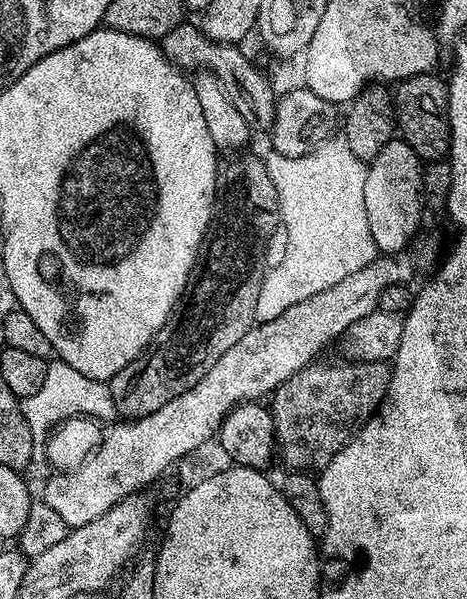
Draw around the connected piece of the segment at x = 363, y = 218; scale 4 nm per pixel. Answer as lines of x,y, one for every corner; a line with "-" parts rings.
331,137
306,156
295,159
267,158
266,168
272,177
272,185
276,185
280,223
284,231
286,227
286,252
278,267
271,271
269,268
262,276
260,297
254,310
258,323
272,321
280,317
284,309
296,305
296,301
304,301
312,297
312,293
320,293
320,289
328,289
336,285
336,281
344,281
344,277
356,273
356,269
364,269
364,265
371,263
379,254
368,229
368,213
364,213
367,164
359,160
341,138

